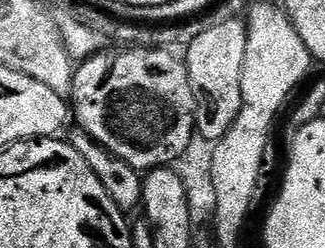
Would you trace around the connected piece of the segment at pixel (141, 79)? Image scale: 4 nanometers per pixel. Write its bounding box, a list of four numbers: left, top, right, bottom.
[68,45,196,173]

